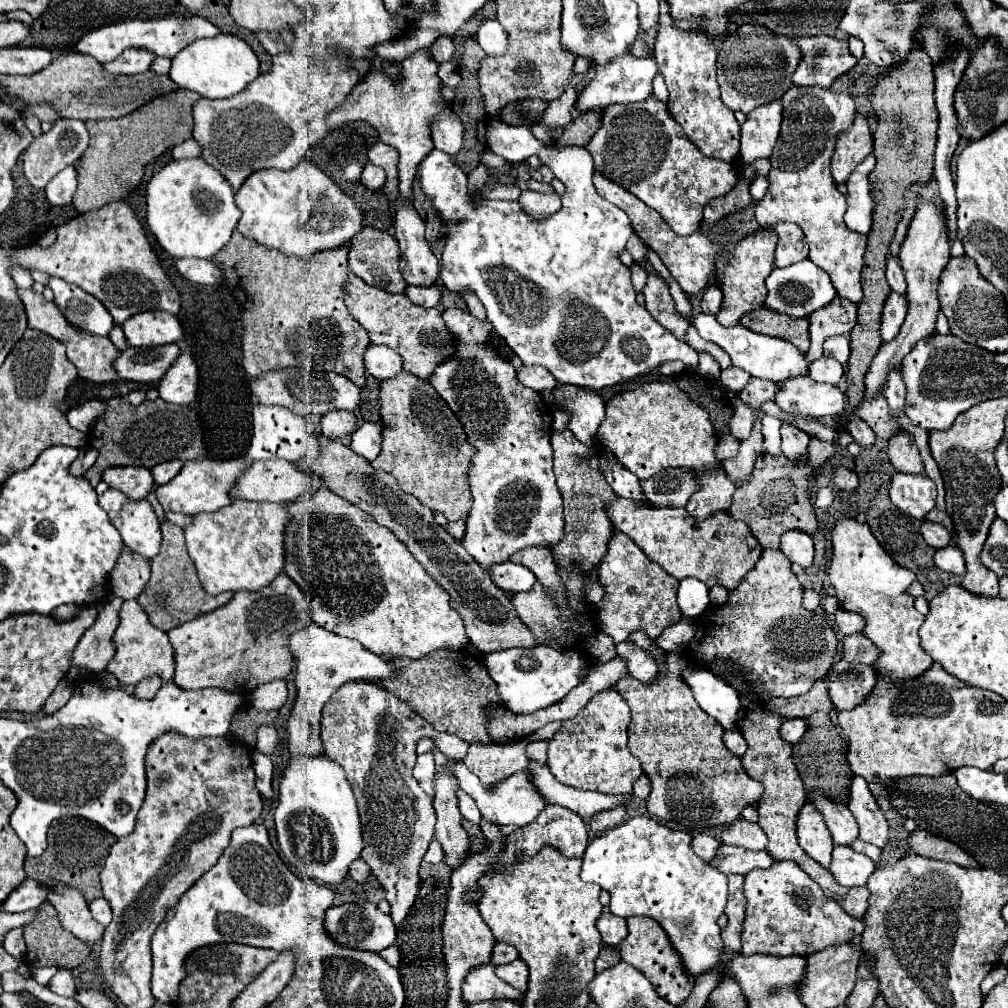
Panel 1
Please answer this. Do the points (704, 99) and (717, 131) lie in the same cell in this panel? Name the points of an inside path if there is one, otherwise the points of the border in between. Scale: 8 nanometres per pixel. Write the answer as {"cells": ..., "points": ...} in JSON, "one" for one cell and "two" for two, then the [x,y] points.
{"cells":"one","points":[[703,118]]}

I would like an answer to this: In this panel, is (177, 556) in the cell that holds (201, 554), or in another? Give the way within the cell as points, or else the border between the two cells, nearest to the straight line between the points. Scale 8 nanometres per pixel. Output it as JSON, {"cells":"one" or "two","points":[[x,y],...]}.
{"cells":"two","points":[[183,529],[186,547],[192,558],[195,572],[197,572],[198,579],[202,587],[208,592],[208,595],[218,596],[225,592],[233,594]]}

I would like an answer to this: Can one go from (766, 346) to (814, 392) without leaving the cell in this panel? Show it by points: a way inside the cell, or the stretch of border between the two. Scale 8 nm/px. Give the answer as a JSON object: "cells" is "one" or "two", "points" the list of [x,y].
{"cells":"two","points":[[780,383],[783,380],[789,379],[791,376],[804,376],[807,374]]}

